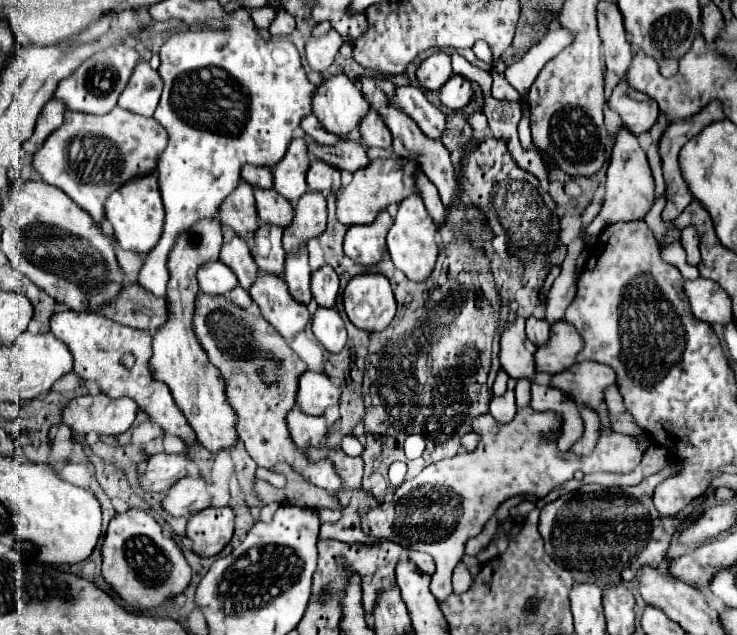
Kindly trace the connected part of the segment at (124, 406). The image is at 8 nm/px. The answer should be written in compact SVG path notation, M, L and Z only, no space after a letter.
M97 394L79 396L67 402L61 412L61 422L65 422L77 434L121 434L131 428L135 414L137 404L131 398L111 400Z

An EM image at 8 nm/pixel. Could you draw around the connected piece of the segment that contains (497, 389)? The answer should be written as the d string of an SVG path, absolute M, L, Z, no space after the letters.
M501 368L499 370L499 374L497 374L497 378L495 378L495 382L493 382L493 396L501 396L501 394L505 394L505 390L507 390L507 380L509 380L509 374Z

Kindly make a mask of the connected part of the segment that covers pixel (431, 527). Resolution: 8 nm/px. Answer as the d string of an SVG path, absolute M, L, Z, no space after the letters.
M531 406L517 408L515 418L507 424L497 422L489 412L473 418L471 430L479 436L475 452L427 466L417 478L403 482L389 502L383 502L381 508L373 508L373 512L361 520L361 528L365 528L369 536L431 554L437 566L431 580L431 592L443 602L451 594L453 568L465 554L463 544L483 530L485 522L495 514L501 502L517 494L545 498L555 486L571 480L577 470L585 474L627 474L641 462L643 452L637 442L631 436L617 432L603 432L593 454L585 458L577 458L573 452L561 454L555 442L541 438L557 428L561 428L561 422L555 412L535 412Z

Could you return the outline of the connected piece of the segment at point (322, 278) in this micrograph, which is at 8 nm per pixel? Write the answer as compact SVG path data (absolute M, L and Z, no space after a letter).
M323 266L311 274L311 292L319 306L333 308L339 292L339 276L335 268Z

